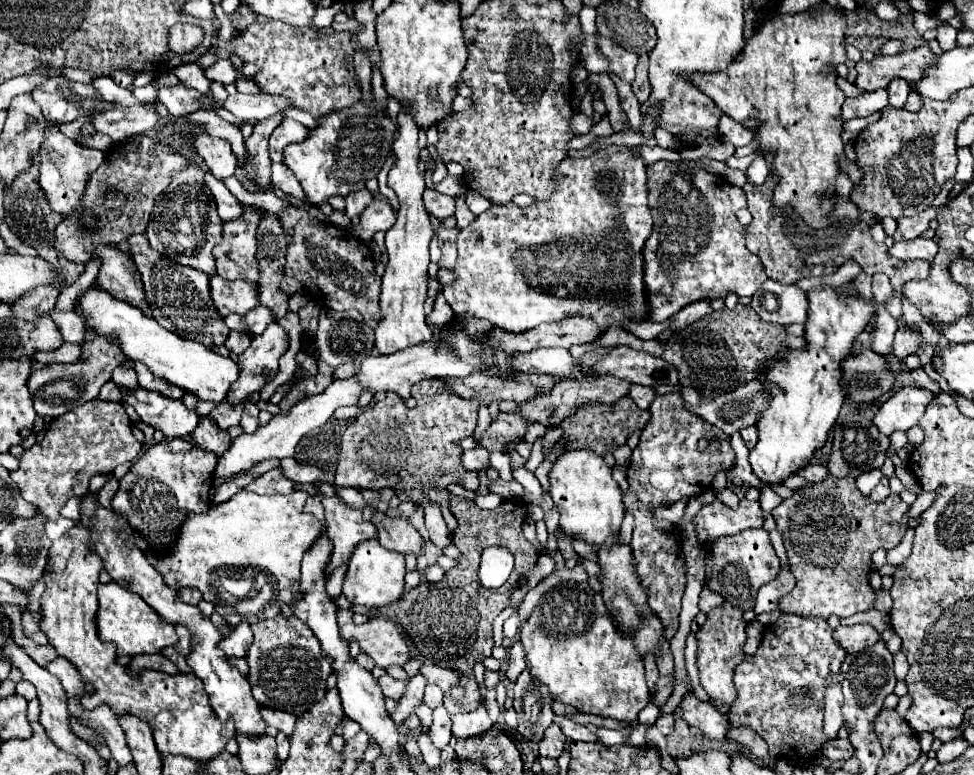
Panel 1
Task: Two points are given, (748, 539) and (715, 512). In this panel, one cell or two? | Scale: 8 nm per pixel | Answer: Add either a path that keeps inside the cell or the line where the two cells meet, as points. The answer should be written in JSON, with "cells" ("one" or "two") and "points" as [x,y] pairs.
{"cells":"two","points":[[707,548],[713,546],[716,539],[735,535],[743,530],[762,529]]}

